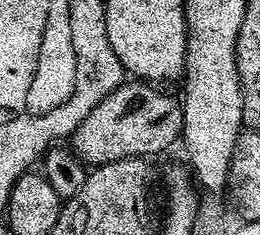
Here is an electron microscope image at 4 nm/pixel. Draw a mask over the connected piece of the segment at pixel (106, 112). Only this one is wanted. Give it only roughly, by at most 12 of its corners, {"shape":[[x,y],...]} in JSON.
{"shape":[[122,81],[77,125],[90,167],[163,153],[182,103]]}

